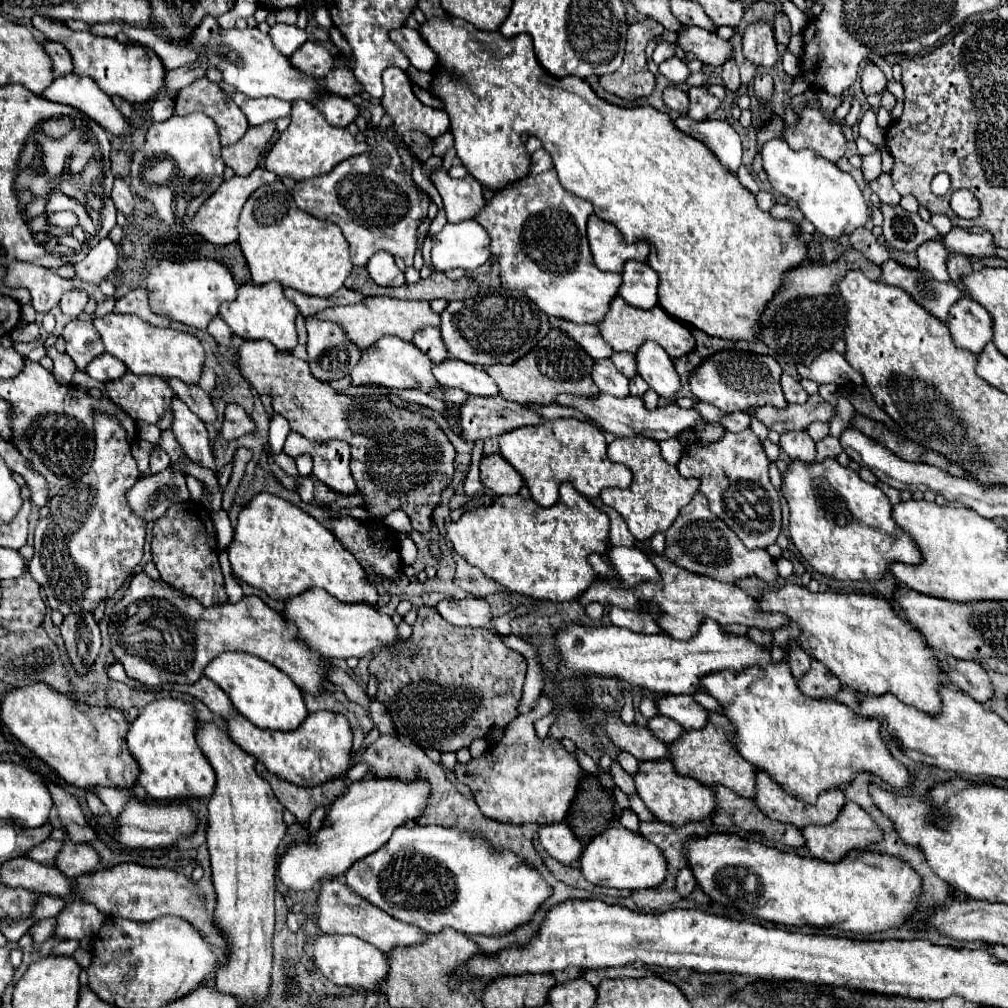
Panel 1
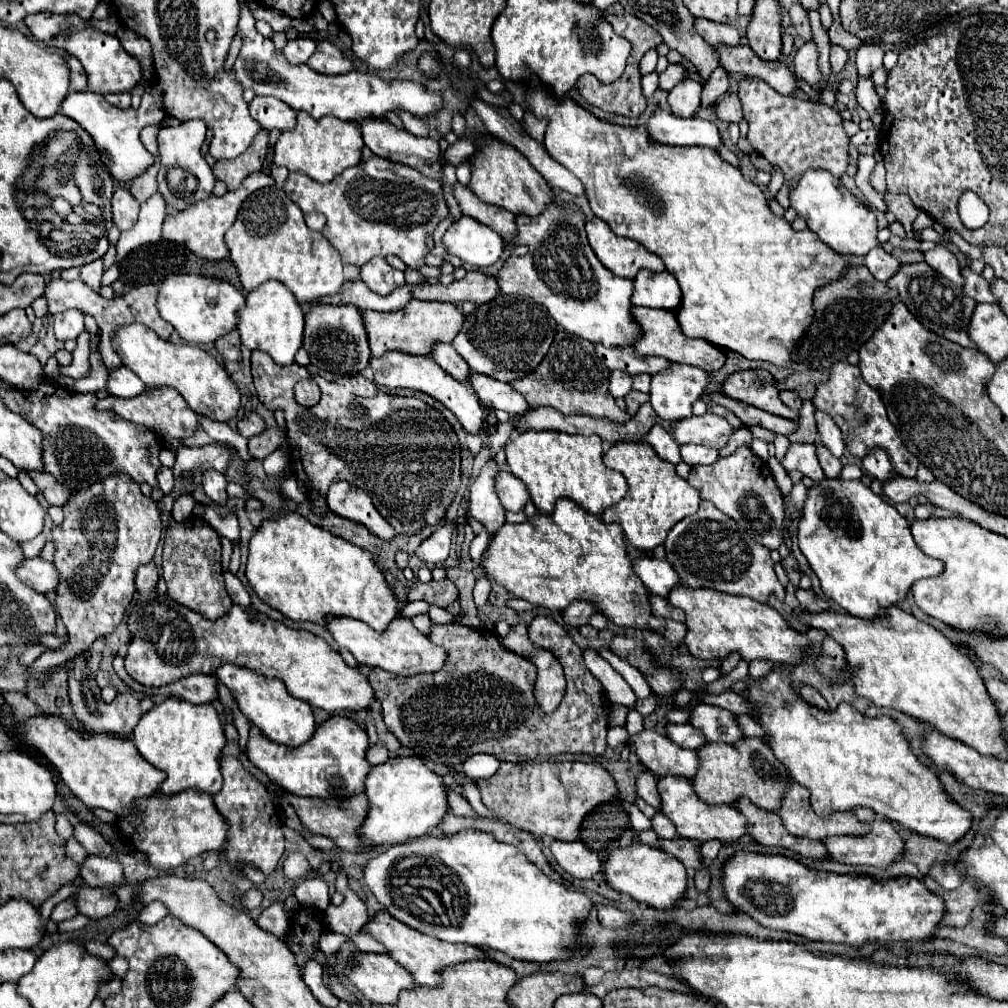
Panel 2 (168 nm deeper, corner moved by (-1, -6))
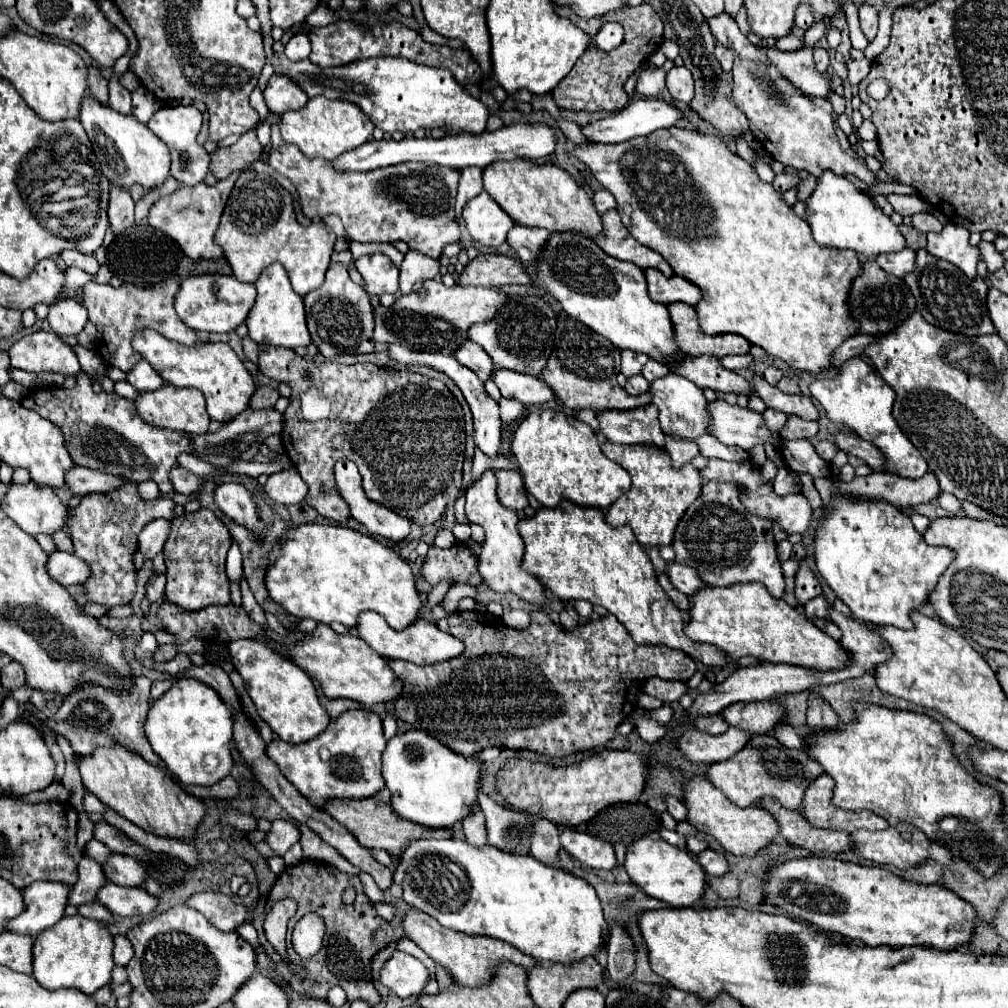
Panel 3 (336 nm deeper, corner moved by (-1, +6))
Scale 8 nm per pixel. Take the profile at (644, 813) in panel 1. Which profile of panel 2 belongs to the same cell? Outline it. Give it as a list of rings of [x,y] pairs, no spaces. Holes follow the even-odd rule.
[[[657,813],[653,817],[653,831],[657,831],[659,837],[663,837],[663,839],[675,839],[675,837],[679,837],[677,831],[675,831],[673,821],[667,819],[663,813]]]

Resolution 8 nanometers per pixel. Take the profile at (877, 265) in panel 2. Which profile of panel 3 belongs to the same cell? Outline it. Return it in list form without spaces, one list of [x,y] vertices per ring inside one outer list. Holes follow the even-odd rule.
[[[905,247],[899,253],[881,253],[879,257],[875,257],[875,263],[879,263],[879,267],[887,273],[895,277],[903,277],[911,269],[915,269],[915,251]]]

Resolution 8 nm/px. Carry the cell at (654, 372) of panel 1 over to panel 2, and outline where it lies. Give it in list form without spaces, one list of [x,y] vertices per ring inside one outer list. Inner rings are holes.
[[[675,363],[671,373],[663,377],[651,377],[651,407],[657,417],[667,423],[675,423],[693,415],[691,407],[701,397],[703,389],[709,385],[711,373],[699,367],[687,367]]]

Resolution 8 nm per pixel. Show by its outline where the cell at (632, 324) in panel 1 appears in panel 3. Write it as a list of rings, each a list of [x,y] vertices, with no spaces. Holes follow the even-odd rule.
[[[667,305],[669,317],[673,321],[675,345],[685,355],[711,355],[711,357],[725,357],[725,355],[745,355],[751,347],[747,339],[741,335],[705,335],[699,331],[695,307],[693,305]]]

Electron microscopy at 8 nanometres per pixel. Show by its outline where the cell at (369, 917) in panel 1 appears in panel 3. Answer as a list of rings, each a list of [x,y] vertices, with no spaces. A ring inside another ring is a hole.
[[[409,909],[405,913],[403,931],[417,947],[421,947],[435,961],[435,965],[439,965],[445,973],[449,973],[453,977],[453,981],[459,985],[467,985],[467,987],[483,985],[483,981],[487,981],[487,977],[493,975],[495,961],[499,963],[499,961],[507,959],[525,969],[531,969],[535,965],[535,961],[529,955],[519,953],[519,949],[515,949],[503,941],[495,941],[491,937],[471,937],[471,935],[459,933],[459,931],[451,931],[451,929],[439,925],[431,915],[417,911],[417,909]]]

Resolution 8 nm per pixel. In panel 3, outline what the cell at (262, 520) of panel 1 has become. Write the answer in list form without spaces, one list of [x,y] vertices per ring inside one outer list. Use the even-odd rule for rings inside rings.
[[[303,523],[299,527],[287,529],[283,541],[277,541],[273,545],[273,551],[269,553],[265,587],[269,591],[269,597],[279,603],[287,613],[299,619],[315,619],[327,625],[339,621],[347,627],[355,627],[357,615],[361,611],[377,611],[389,623],[389,627],[401,631],[417,619],[421,609],[411,567],[377,539],[339,525]]]

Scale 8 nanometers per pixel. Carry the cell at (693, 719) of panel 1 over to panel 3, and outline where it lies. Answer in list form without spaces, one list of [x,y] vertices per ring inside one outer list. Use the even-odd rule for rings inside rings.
[[[777,701],[739,703],[723,709],[721,715],[729,723],[729,727],[743,729],[749,733],[769,733],[773,725],[781,719],[783,707]]]

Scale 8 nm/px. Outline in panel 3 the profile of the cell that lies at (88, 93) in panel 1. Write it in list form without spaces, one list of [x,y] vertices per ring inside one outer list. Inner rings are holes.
[[[91,95],[83,99],[79,121],[89,135],[95,157],[99,161],[101,173],[115,185],[129,189],[133,183],[143,185],[145,189],[161,185],[169,177],[169,149],[165,143],[149,131],[147,125],[141,125],[133,115],[121,115],[105,103],[95,101]]]

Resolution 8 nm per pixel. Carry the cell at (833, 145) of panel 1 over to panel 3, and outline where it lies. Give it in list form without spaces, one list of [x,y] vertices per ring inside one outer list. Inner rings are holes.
[[[727,13],[707,19],[715,39],[735,53],[733,63],[733,99],[737,107],[749,119],[751,133],[757,141],[763,141],[763,149],[779,163],[793,169],[805,169],[819,177],[825,169],[837,175],[855,175],[867,185],[873,185],[877,177],[867,169],[865,161],[857,157],[847,135],[837,125],[837,113],[831,103],[821,97],[809,97],[799,93],[785,77],[781,77],[767,57],[749,43],[747,35],[739,31],[735,19]]]

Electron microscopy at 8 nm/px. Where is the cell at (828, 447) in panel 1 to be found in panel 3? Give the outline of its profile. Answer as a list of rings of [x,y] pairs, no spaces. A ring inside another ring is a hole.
[[[819,441],[817,445],[815,445],[815,451],[819,453],[819,457],[821,459],[825,459],[827,463],[835,457],[835,453],[839,451],[839,447],[835,445],[835,443],[831,443],[831,441]]]

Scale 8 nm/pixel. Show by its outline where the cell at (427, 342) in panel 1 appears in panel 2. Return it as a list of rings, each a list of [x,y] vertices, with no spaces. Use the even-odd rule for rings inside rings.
[[[439,343],[435,345],[435,353],[431,357],[435,363],[439,363],[451,377],[455,377],[457,381],[467,381],[471,375],[471,367],[467,365],[467,361],[453,349],[453,345],[449,343]]]

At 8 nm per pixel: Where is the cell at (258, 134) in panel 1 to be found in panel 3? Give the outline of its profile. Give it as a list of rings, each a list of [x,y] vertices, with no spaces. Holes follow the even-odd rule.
[[[251,129],[243,133],[237,143],[225,149],[217,149],[211,153],[211,171],[217,179],[229,177],[235,169],[245,169],[253,161],[261,157],[261,143],[257,139],[257,131]]]

